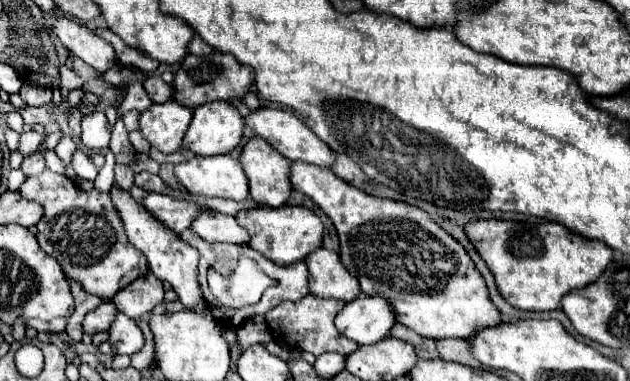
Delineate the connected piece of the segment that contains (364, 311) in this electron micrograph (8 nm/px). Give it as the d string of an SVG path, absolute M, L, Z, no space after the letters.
M362 294L348 302L336 316L338 332L358 344L374 344L376 340L384 340L394 324L394 310L380 296Z

